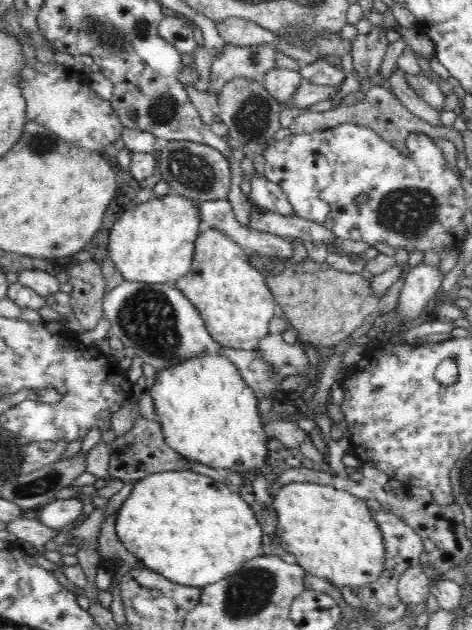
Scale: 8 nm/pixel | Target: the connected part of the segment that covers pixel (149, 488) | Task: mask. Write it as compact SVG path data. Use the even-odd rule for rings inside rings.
M164 471L161 473L152 473L148 475L145 479L138 480L134 482L135 487L128 496L128 499L124 501L121 508L117 511L117 521L116 521L116 533L120 542L124 544L124 547L128 552L136 555L148 569L152 571L158 571L162 573L166 579L173 581L174 583L179 583L180 585L201 587L210 585L211 583L216 583L236 571L242 564L251 561L252 559L263 556L263 531L261 529L260 523L258 522L257 516L254 511L250 508L250 505L242 499L239 493L234 493L234 490L220 481L214 481L212 477L206 477L206 475L200 475L200 473L194 473L194 471Z

